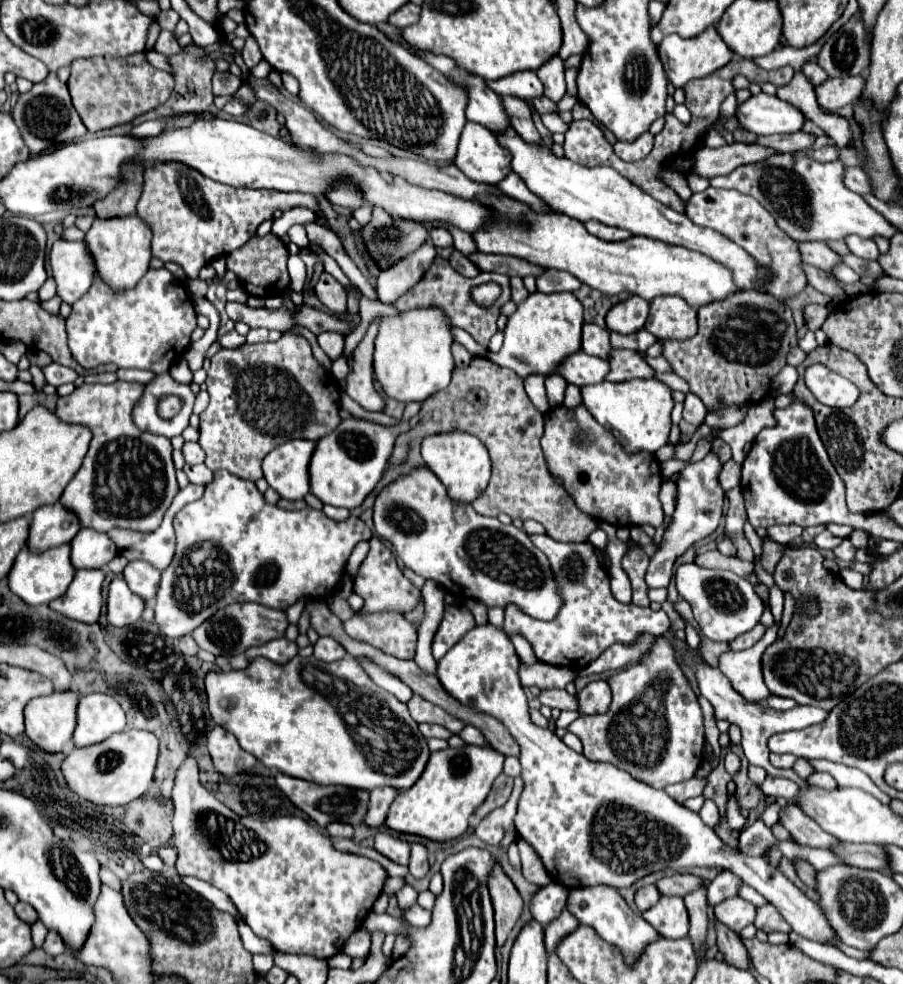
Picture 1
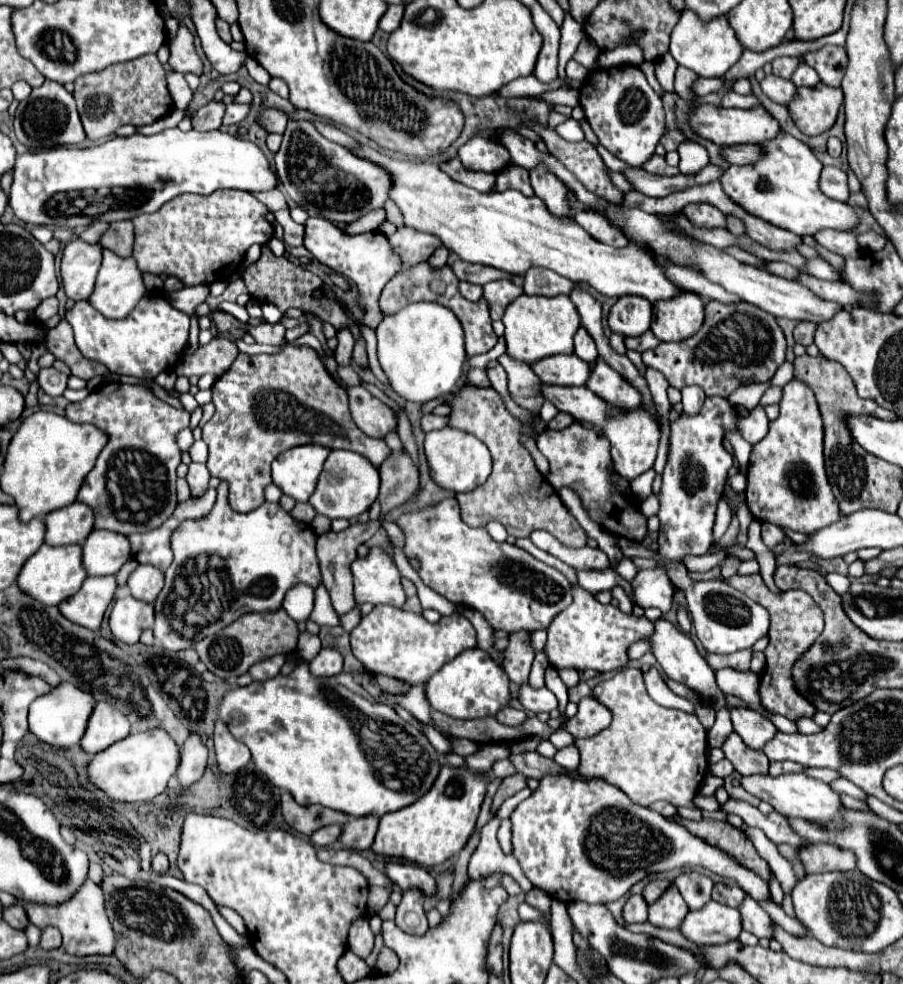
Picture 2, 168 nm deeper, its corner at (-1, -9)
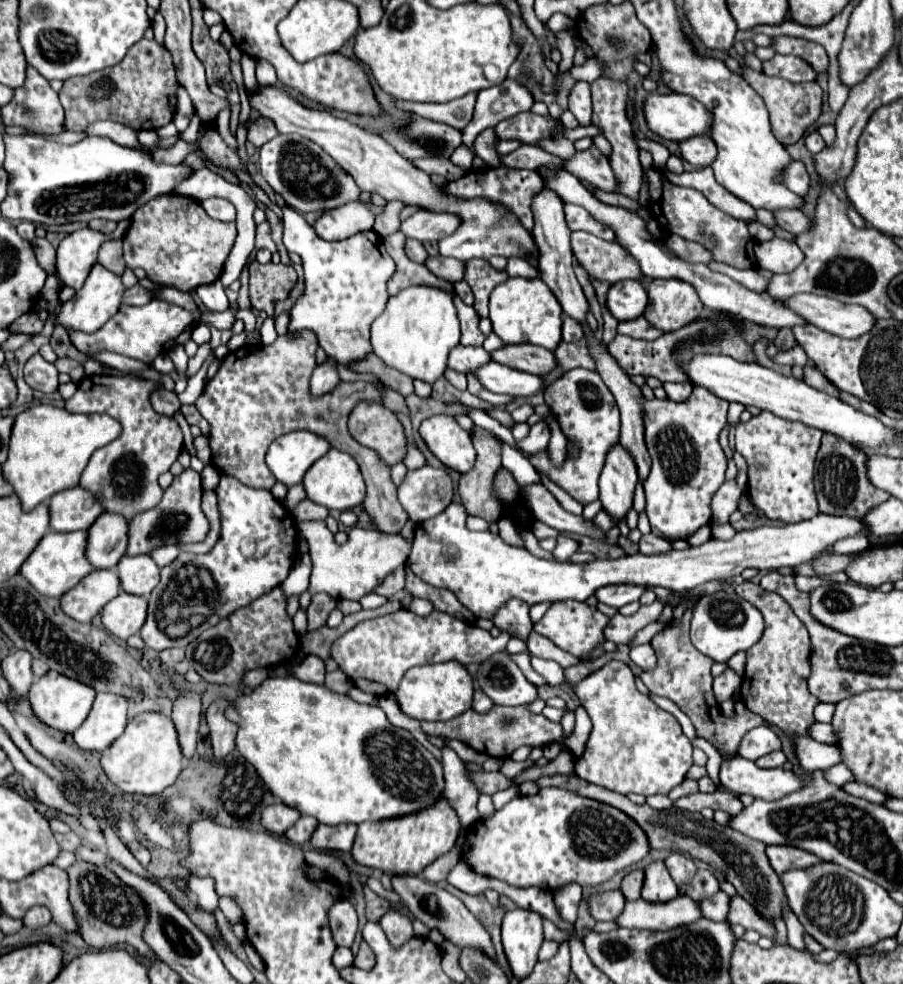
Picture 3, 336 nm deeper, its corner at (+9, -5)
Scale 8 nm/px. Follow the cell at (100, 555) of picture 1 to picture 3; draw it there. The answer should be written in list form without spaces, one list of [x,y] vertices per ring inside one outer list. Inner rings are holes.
[[[101,513],[87,529],[87,559],[95,569],[113,569],[125,555],[127,521],[115,513]]]

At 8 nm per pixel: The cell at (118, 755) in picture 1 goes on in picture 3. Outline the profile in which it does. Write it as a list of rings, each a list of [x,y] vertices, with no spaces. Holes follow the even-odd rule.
[[[143,713],[133,717],[127,723],[125,733],[117,737],[111,747],[101,755],[101,767],[105,775],[125,793],[161,793],[177,779],[183,767],[183,755],[177,743],[173,721],[161,713]]]

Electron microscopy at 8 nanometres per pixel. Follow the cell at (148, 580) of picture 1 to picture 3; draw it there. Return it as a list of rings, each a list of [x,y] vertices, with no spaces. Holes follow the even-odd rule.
[[[147,555],[123,557],[117,565],[117,575],[123,591],[143,597],[147,597],[159,583],[159,567]]]

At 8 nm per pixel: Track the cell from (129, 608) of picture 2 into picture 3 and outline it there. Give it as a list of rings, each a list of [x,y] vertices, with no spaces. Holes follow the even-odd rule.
[[[121,591],[115,599],[111,599],[103,607],[101,621],[111,635],[127,639],[139,633],[139,629],[145,623],[145,615],[147,615],[147,599]]]

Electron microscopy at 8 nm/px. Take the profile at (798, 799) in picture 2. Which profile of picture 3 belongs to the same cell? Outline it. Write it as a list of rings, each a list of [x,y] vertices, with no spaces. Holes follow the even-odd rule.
[[[735,757],[731,761],[721,763],[719,781],[723,787],[733,791],[735,795],[753,795],[765,801],[783,799],[789,793],[795,793],[803,787],[801,779],[783,767],[777,769],[761,769],[753,761]]]

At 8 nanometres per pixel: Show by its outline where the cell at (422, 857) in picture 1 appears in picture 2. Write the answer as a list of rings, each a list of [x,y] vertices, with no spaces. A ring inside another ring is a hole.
[[[409,889],[403,893],[401,903],[397,905],[395,925],[409,935],[425,935],[429,925],[423,911],[423,895],[417,889]]]

